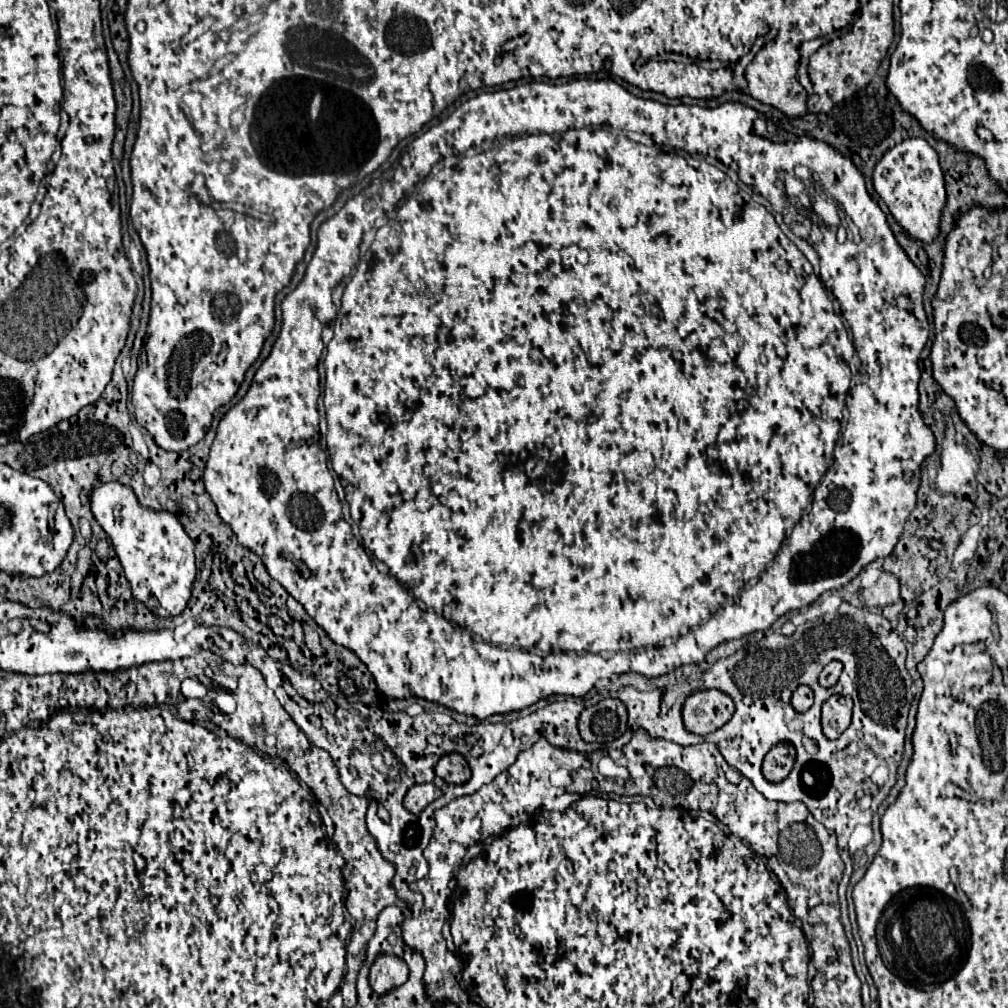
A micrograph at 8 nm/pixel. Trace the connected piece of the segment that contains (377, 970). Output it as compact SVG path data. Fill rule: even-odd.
M382 955L370 967L370 985L376 995L386 995L388 991L404 985L408 979L408 965L392 955Z

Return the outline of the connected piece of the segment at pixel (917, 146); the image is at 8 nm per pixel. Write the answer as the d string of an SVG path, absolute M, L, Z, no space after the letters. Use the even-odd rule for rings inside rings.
M906 139L888 149L874 167L874 189L888 205L896 223L908 233L910 239L932 243L940 235L942 209L946 205L944 173L938 163L936 151L924 139Z

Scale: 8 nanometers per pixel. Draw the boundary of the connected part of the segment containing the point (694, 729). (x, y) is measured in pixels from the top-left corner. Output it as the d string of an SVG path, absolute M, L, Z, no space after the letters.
M716 689L696 691L686 697L682 707L684 729L696 735L708 735L730 721L734 713L732 699Z

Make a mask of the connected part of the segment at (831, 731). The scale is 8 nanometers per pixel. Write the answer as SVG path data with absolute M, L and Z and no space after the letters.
M832 695L822 705L822 731L828 739L838 739L840 733L850 725L852 699L842 695Z

